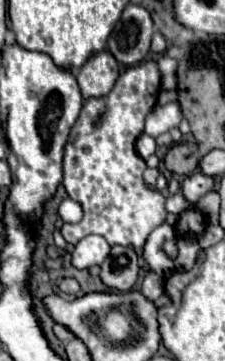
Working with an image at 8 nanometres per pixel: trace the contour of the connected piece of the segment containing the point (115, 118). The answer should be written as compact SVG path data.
M155 61L139 63L135 67L129 67L123 71L123 75L117 79L115 87L109 95L99 99L85 101L81 115L77 119L77 125L71 129L69 141L65 145L65 157L63 157L63 185L67 195L77 201L83 207L83 219L79 223L67 223L61 227L61 233L67 243L75 245L83 237L97 233L101 235L111 247L113 245L133 245L135 249L141 249L151 235L151 231L161 225L167 217L165 211L165 197L157 191L145 185L143 171L147 169L145 161L135 151L135 141L143 133L143 121L147 113L155 107L157 95L159 95L161 77L157 71Z

